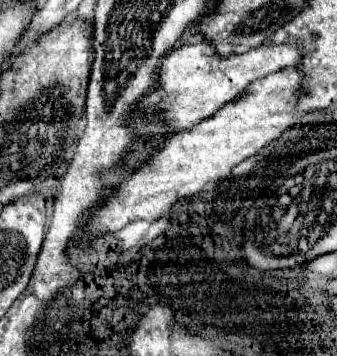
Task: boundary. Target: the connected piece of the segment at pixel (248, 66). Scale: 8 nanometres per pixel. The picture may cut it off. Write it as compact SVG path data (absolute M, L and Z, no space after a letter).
M200 40L196 44L186 44L166 54L166 60L160 66L160 90L142 98L140 110L148 112L162 110L164 112L162 120L172 122L178 130L186 130L214 116L222 106L238 98L238 94L242 94L242 90L246 90L250 82L290 66L300 66L300 62L302 52L290 42L274 44L266 40L258 48L252 48L244 54L232 54L228 58L220 58L212 42Z

